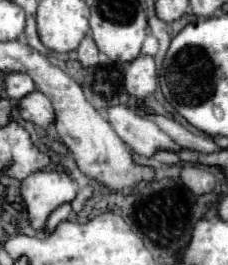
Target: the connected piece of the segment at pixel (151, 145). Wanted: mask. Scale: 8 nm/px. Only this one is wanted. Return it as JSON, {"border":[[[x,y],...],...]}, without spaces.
{"border":[[[113,106],[113,108],[107,110],[107,114],[109,114],[109,122],[113,124],[119,138],[135,154],[153,156],[155,152],[161,152],[163,148],[167,148],[171,152],[181,152],[183,150],[153,120],[137,116],[131,110],[127,110],[125,106]]]}

